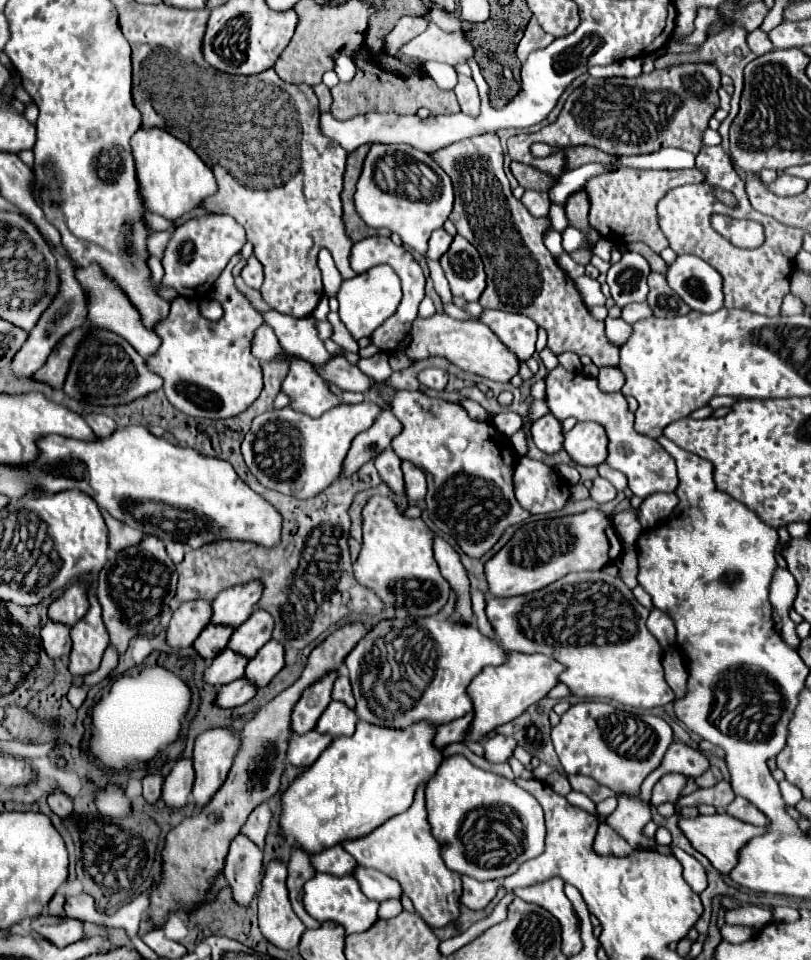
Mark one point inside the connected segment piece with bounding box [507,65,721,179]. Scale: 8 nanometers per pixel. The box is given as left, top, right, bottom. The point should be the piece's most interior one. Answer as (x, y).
(620, 116)

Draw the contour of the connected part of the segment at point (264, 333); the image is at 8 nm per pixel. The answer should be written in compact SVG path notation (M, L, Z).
M265 323L255 331L253 355L259 361L275 361L275 359L281 359L281 357L285 357L285 361L293 361L295 359L295 355L289 355L289 353L283 351L283 347L279 345L279 339L271 331L271 327L267 327Z

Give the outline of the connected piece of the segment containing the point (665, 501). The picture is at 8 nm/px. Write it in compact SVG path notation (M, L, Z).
M655 493L655 495L649 495L647 499L643 499L641 507L637 509L637 521L645 529L651 529L657 523L663 523L671 515L671 511L675 509L677 501L679 499L677 499L675 493Z

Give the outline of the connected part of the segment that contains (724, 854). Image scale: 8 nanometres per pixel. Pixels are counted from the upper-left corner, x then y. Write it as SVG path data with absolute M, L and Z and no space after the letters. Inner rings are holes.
M727 813L719 815L697 815L697 817L679 817L679 829L683 831L683 835L691 841L691 845L701 853L705 855L711 865L721 871L723 875L727 875L735 865L737 865L737 855L739 855L739 849L753 837L757 835L763 835L767 829L765 827L755 827L755 825L749 825L749 823L743 823Z

